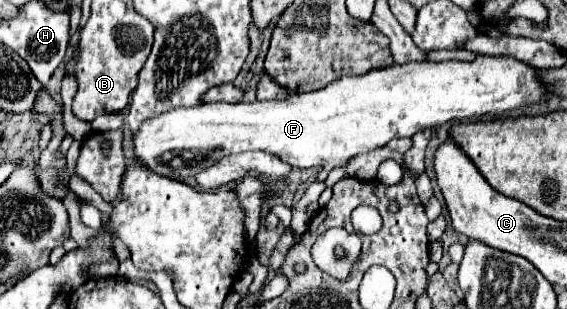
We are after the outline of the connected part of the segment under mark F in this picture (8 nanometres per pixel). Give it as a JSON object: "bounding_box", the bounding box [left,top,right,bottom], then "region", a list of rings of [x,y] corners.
{"bounding_box":[132,57,546,181],"region":[[[476,57],[474,61],[466,63],[466,61],[440,61],[440,63],[434,63],[434,61],[424,61],[424,63],[406,63],[406,65],[392,65],[392,67],[386,67],[386,69],[374,69],[366,75],[360,75],[360,77],[340,77],[336,81],[332,81],[330,85],[326,85],[324,89],[318,89],[318,91],[310,91],[310,93],[298,93],[298,95],[292,95],[288,99],[282,99],[282,101],[254,101],[254,103],[224,103],[224,101],[214,101],[214,103],[200,103],[196,107],[178,107],[178,109],[172,109],[164,115],[156,115],[148,121],[144,121],[140,125],[140,129],[136,131],[134,139],[132,139],[132,153],[134,157],[144,163],[144,167],[148,167],[150,171],[158,173],[158,175],[164,175],[164,177],[170,177],[170,179],[186,179],[186,177],[194,177],[198,171],[214,165],[216,161],[220,161],[222,157],[226,155],[234,155],[234,153],[244,153],[244,151],[268,151],[272,155],[276,155],[280,161],[288,163],[290,167],[300,167],[300,169],[308,169],[308,167],[320,167],[322,172],[319,173],[316,181],[324,181],[324,177],[334,169],[334,167],[344,167],[352,157],[360,155],[360,153],[368,153],[376,147],[382,147],[386,145],[390,139],[394,137],[412,137],[416,131],[422,131],[422,129],[428,129],[428,127],[436,127],[436,125],[442,125],[446,121],[456,121],[456,119],[468,119],[468,117],[476,117],[476,115],[486,115],[486,113],[494,113],[494,115],[500,115],[504,111],[510,111],[514,107],[524,107],[524,105],[530,105],[530,103],[538,103],[542,93],[546,93],[546,89],[542,87],[542,83],[538,81],[538,75],[536,75],[536,69],[518,61],[518,59],[512,59],[512,57]]]}

